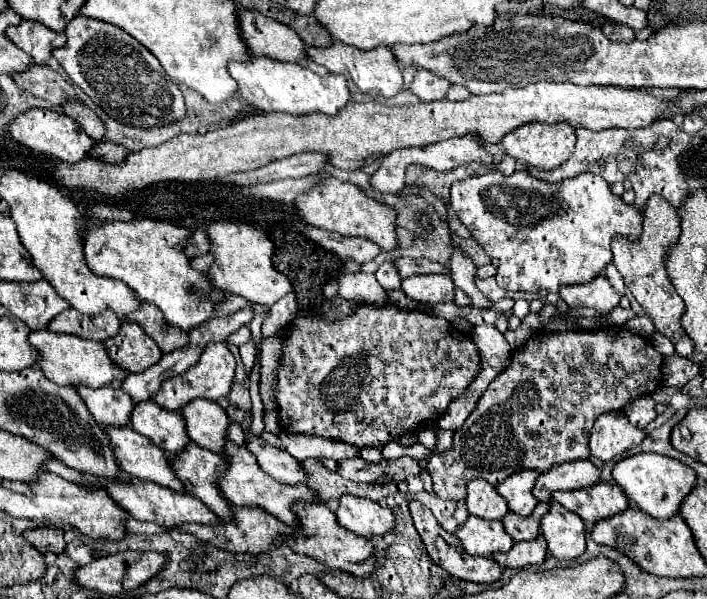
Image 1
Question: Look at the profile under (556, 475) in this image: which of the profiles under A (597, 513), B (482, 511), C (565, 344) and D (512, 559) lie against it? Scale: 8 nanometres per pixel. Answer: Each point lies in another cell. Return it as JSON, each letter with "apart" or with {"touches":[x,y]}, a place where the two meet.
{"A":{"touches":[574,489]},"B":"apart","C":{"touches":[563,463]},"D":"apart"}

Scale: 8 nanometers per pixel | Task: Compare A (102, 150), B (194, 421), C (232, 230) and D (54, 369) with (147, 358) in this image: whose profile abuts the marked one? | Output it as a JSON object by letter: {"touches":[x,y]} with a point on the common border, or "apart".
{"A":"apart","B":"apart","C":"apart","D":{"touches":[112,360]}}

